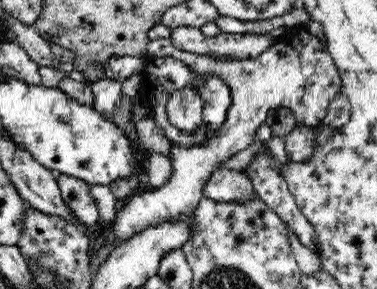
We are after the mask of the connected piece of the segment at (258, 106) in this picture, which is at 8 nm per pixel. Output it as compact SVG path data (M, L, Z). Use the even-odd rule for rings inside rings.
M312 19L291 21L283 35L277 37L275 45L257 55L255 59L215 59L212 55L197 55L181 51L173 45L170 38L149 40L149 55L181 60L198 75L220 77L232 93L233 103L229 107L227 119L215 130L214 136L202 141L198 146L183 148L171 144L170 160L172 174L169 181L150 192L130 196L129 201L117 213L113 225L106 228L102 247L90 255L91 270L99 270L119 245L143 232L149 226L162 222L175 222L182 216L195 212L199 202L204 199L203 189L207 179L221 163L235 153L247 149L256 140L256 131L265 124L267 112L276 107L289 107L298 125L318 126L327 115L331 99L342 91L342 79L328 50L323 26Z

